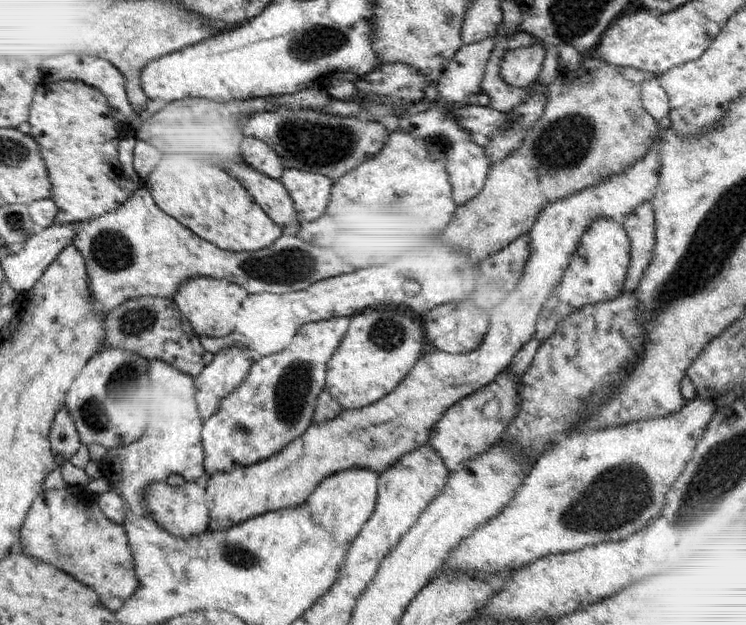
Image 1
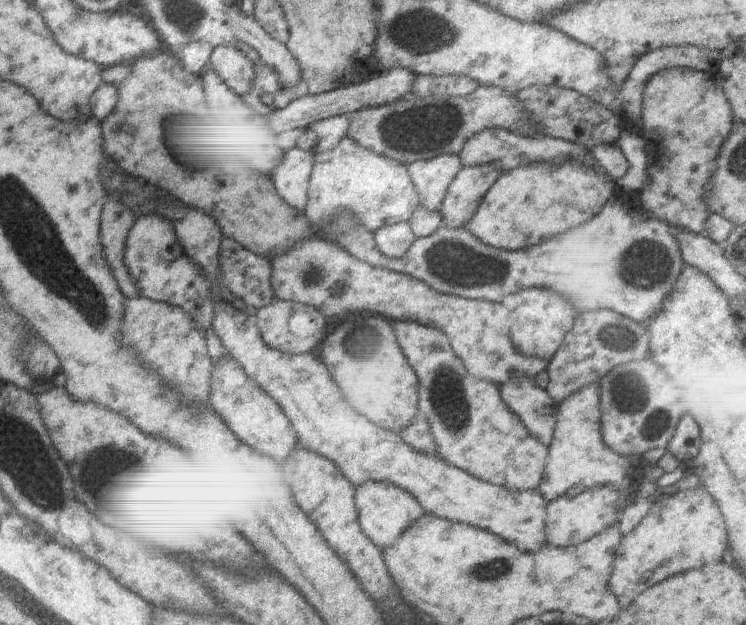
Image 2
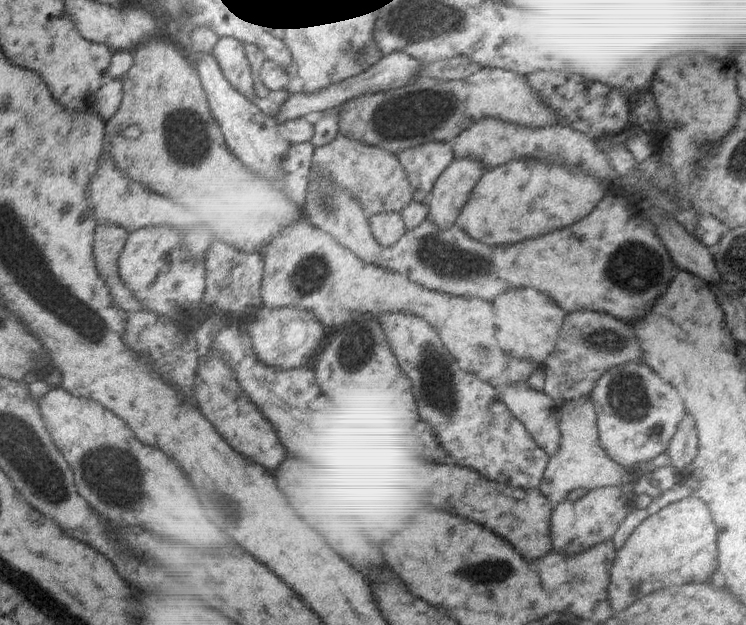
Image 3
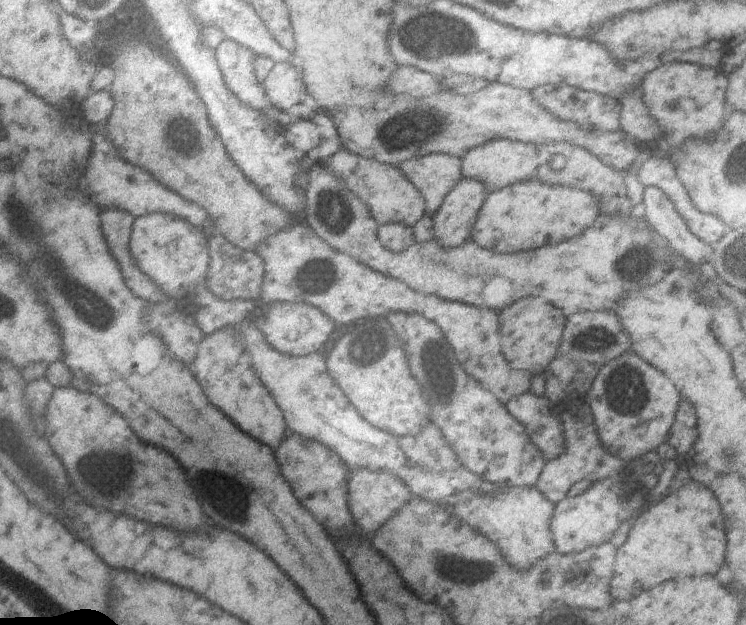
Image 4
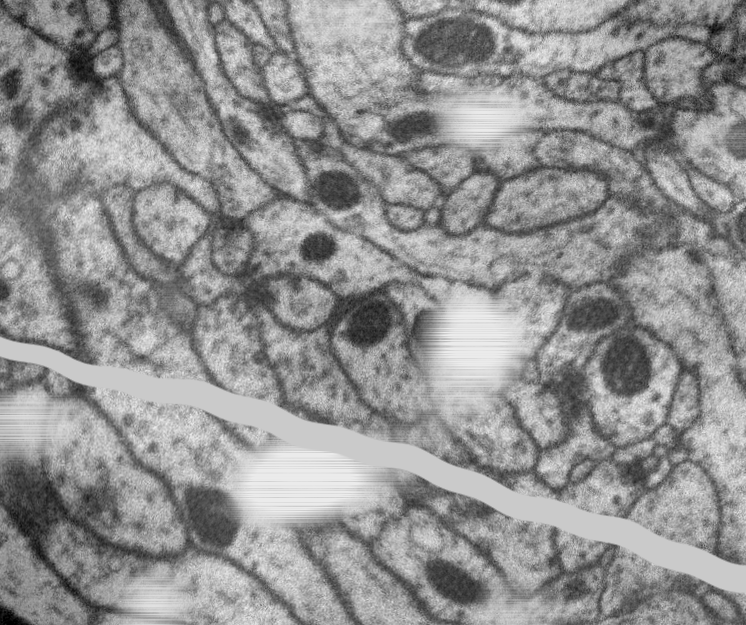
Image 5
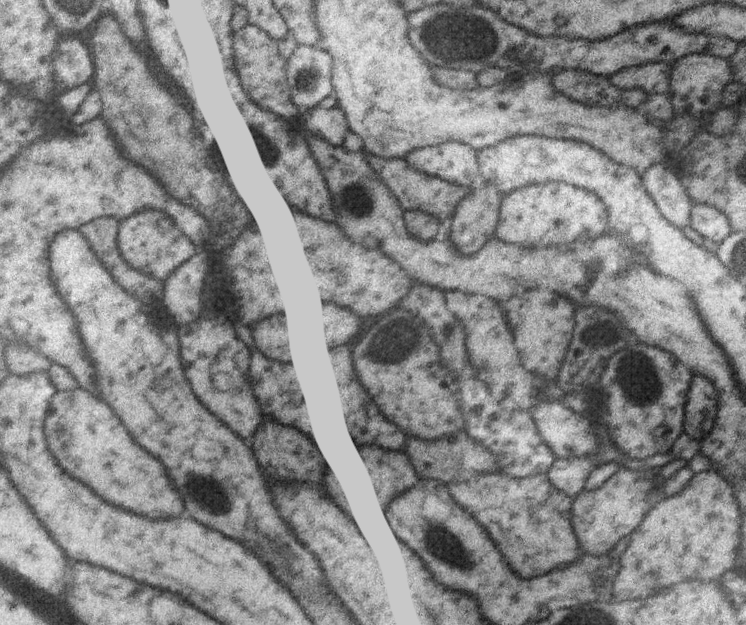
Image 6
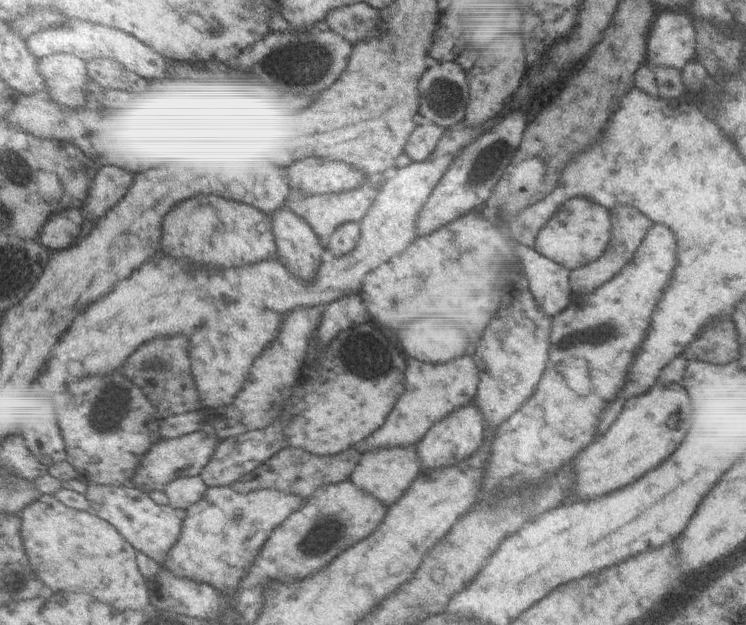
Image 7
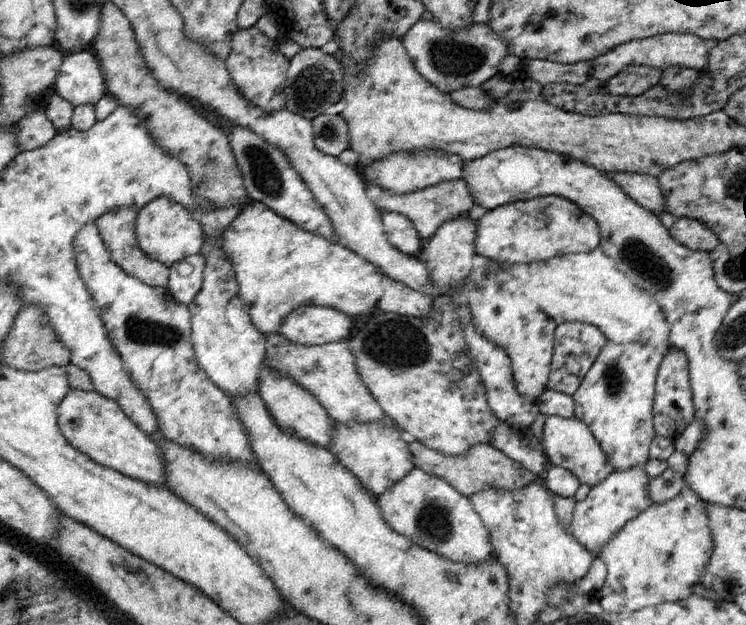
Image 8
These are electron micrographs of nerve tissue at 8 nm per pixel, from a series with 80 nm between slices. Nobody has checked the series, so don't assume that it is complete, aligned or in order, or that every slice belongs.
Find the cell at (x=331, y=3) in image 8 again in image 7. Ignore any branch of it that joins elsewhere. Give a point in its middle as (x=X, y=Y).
(x=365, y=119)

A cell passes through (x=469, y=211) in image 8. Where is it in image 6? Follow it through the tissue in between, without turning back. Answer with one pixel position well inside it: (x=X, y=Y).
(x=415, y=191)

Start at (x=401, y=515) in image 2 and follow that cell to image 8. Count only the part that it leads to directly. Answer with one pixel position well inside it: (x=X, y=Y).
(x=373, y=453)

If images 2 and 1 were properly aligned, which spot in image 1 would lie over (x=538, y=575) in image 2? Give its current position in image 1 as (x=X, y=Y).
(x=209, y=570)

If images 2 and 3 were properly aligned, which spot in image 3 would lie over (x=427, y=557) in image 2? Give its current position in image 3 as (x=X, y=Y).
(x=437, y=557)

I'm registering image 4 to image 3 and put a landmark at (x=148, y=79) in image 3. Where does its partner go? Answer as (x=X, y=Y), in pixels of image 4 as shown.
(x=141, y=87)

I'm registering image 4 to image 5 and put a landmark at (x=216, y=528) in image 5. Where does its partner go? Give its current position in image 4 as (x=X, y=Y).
(x=228, y=503)

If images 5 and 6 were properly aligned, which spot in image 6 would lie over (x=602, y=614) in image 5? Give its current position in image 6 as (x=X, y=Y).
(x=619, y=596)

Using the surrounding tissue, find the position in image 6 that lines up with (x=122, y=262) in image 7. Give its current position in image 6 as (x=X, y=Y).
(x=642, y=251)

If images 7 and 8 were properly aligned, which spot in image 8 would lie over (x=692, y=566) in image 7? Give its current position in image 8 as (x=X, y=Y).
(x=60, y=553)

